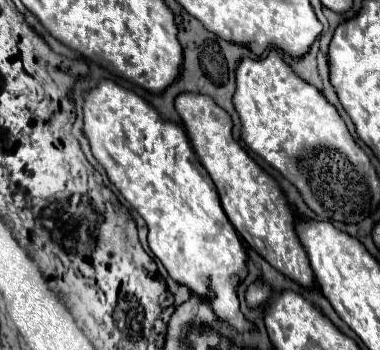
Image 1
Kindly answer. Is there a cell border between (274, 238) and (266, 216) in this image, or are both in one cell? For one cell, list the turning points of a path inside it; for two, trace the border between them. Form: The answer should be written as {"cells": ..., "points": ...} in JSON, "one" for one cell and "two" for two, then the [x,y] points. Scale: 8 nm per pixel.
{"cells":"one","points":[[275,234]]}

